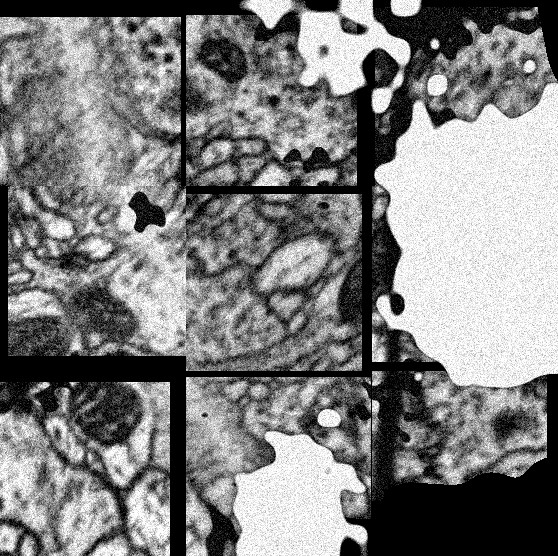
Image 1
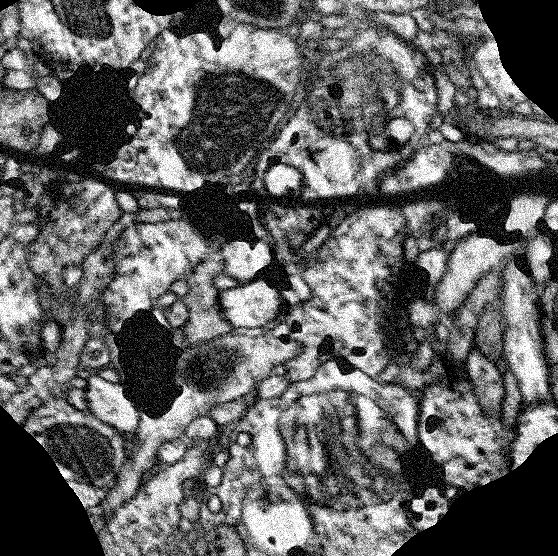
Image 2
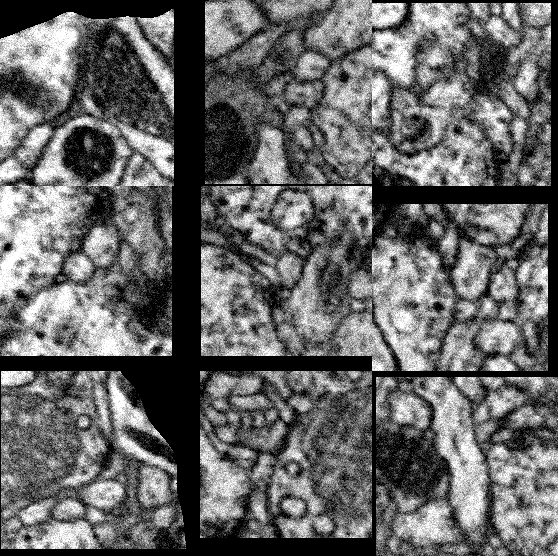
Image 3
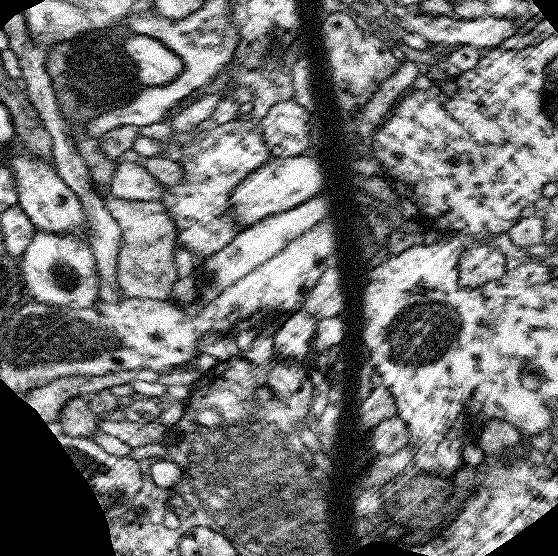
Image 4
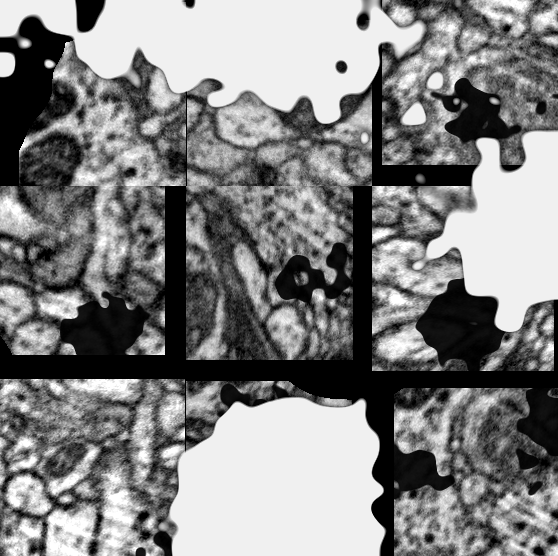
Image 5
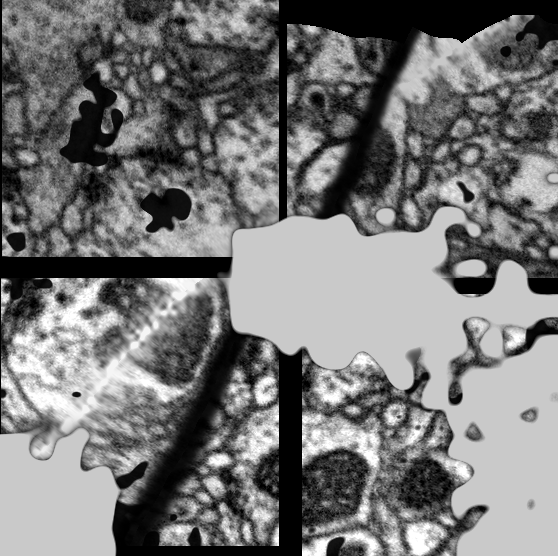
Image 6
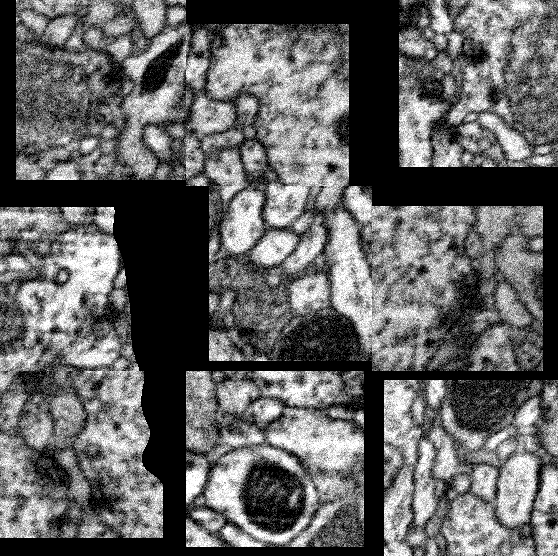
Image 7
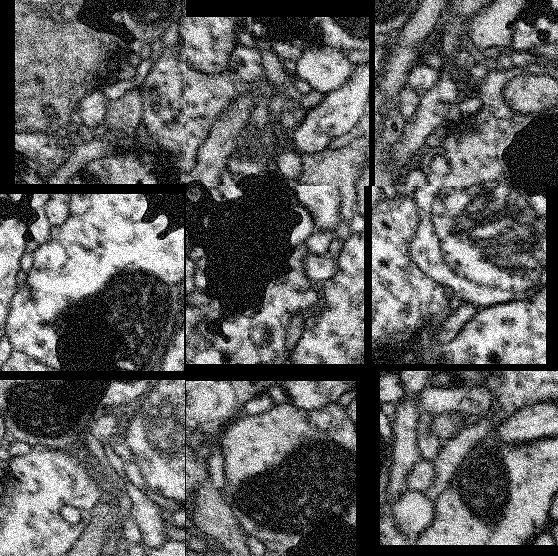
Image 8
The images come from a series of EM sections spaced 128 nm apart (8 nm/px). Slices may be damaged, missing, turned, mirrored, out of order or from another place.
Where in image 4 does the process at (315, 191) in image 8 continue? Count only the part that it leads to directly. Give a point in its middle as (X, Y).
(283, 181)

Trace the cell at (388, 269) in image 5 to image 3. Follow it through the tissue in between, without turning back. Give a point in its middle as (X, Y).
(360, 11)

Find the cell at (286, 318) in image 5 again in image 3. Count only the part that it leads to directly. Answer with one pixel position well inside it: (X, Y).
(372, 13)

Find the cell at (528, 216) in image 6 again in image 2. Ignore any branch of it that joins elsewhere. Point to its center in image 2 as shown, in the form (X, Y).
(356, 533)

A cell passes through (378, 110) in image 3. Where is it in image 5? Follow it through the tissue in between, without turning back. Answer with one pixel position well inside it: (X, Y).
(246, 264)

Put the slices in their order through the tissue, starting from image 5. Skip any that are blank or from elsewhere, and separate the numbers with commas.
5, 4, 3, 7, 1, 6, 2, 8

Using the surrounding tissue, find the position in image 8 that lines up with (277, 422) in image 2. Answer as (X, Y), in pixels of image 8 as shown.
(436, 186)

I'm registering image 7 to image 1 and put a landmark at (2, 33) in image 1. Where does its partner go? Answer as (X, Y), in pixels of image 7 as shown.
(124, 121)

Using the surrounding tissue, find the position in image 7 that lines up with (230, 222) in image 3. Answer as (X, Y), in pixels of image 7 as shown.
(462, 359)

